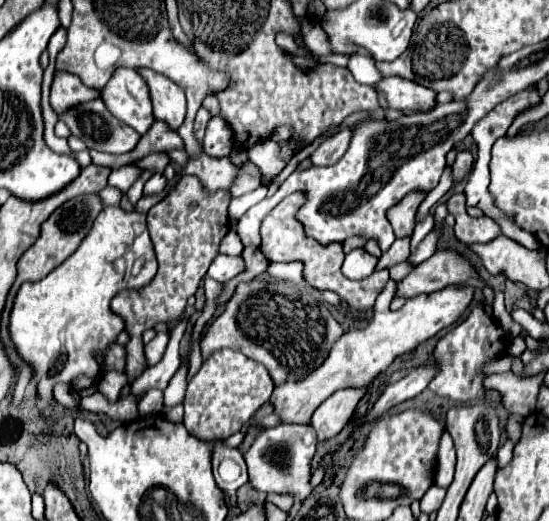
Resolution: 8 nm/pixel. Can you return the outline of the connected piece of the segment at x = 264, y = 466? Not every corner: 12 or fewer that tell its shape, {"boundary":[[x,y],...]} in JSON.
{"boundary":[[276,425],[242,453],[252,489],[312,493],[310,425]]}

